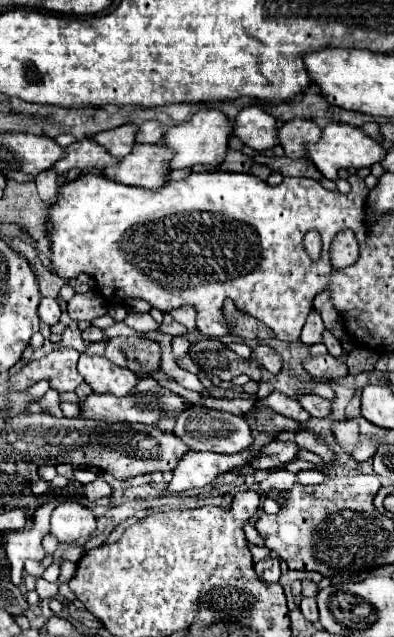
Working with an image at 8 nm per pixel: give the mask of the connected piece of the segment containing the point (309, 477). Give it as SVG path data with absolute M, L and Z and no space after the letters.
M316 470L300 471L295 474L295 477L303 485L320 484L324 480L323 474Z

